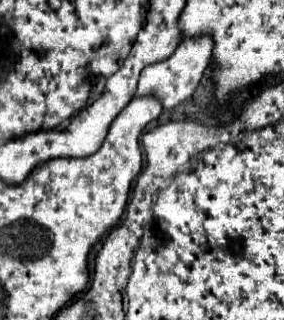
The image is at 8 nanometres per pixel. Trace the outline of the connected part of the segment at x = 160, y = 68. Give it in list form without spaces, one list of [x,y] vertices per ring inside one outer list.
[[[198,39],[198,43],[180,43],[176,47],[176,51],[166,61],[160,61],[156,65],[148,65],[142,71],[134,97],[152,95],[162,103],[164,109],[172,109],[172,107],[180,105],[182,101],[186,101],[188,97],[192,97],[208,63],[210,63],[210,43],[206,43],[206,39]]]

